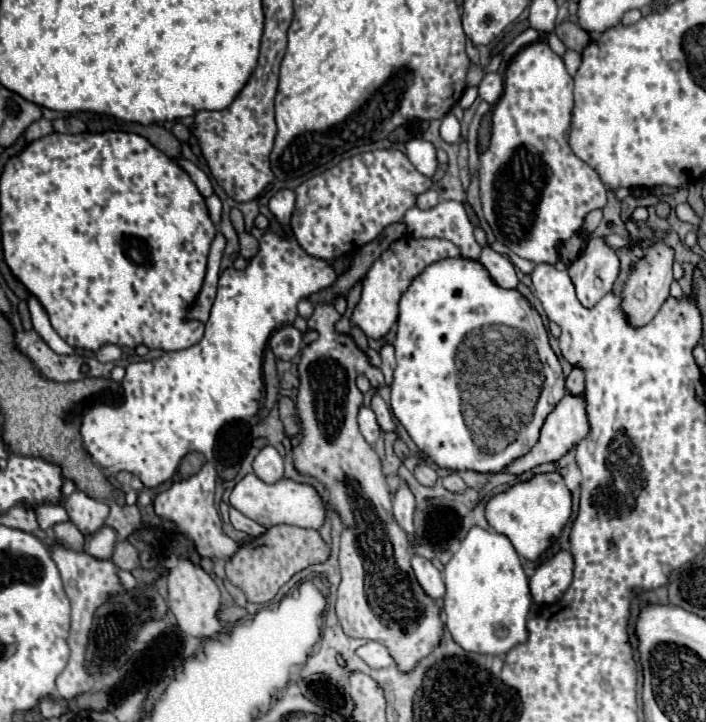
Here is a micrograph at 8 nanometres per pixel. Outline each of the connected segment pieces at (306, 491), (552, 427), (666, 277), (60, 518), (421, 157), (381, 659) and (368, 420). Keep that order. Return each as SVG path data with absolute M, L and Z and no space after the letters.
M255 474L243 476L229 494L229 504L249 516L251 520L257 520L263 528L271 528L275 524L293 524L301 528L315 528L319 530L325 520L325 508L327 504L321 502L315 488L307 484L295 484L293 480L279 480L275 484L265 484Z
M565 394L561 398L561 402L555 406L555 410L547 416L547 420L545 420L545 424L541 428L541 438L533 446L533 450L527 456L523 456L523 458L517 458L505 472L523 474L523 472L535 468L537 464L557 462L573 446L577 446L577 442L581 442L587 434L589 434L589 422L587 422L587 412L585 412L585 398L583 396L569 396L569 394Z
M659 240L647 246L645 256L631 264L627 282L621 290L621 310L625 312L629 324L633 324L635 328L649 324L653 316L659 312L661 304L669 298L669 288L673 282L673 262L675 262L675 250L667 246L663 240Z
M39 504L35 508L41 530L49 530L55 522L67 522L69 516L61 504Z
M423 138L409 140L405 144L405 154L411 160L411 164L425 176L433 176L437 170L437 158L435 158L435 146Z
M367 642L355 650L355 654L365 660L371 668L387 668L393 664L393 658L389 656L387 648L379 642Z
M361 406L361 410L359 410L359 430L361 430L363 438L365 438L369 444L375 444L375 442L377 442L377 438L379 438L379 434L381 434L381 428L379 428L379 424L377 424L375 414L373 414L371 408Z

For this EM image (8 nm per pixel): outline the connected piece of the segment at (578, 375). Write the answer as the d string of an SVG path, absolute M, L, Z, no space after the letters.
M573 366L571 374L567 376L567 390L571 394L583 394L583 386L585 386L585 374L579 366Z

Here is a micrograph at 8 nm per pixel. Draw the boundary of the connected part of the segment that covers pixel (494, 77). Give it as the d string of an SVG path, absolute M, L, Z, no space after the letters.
M487 72L479 84L479 96L489 104L496 104L501 92L503 92L503 78L495 72Z

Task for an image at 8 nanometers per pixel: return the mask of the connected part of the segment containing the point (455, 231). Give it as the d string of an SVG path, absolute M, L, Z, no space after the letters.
M453 200L439 202L431 212L409 214L409 234L415 238L445 238L459 246L461 256L479 260L481 246L473 238L473 224L463 206Z

